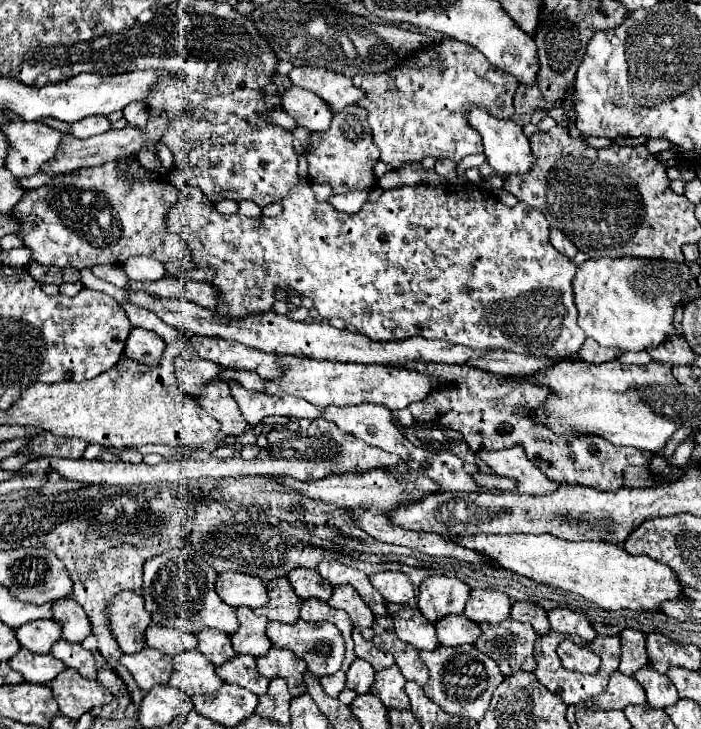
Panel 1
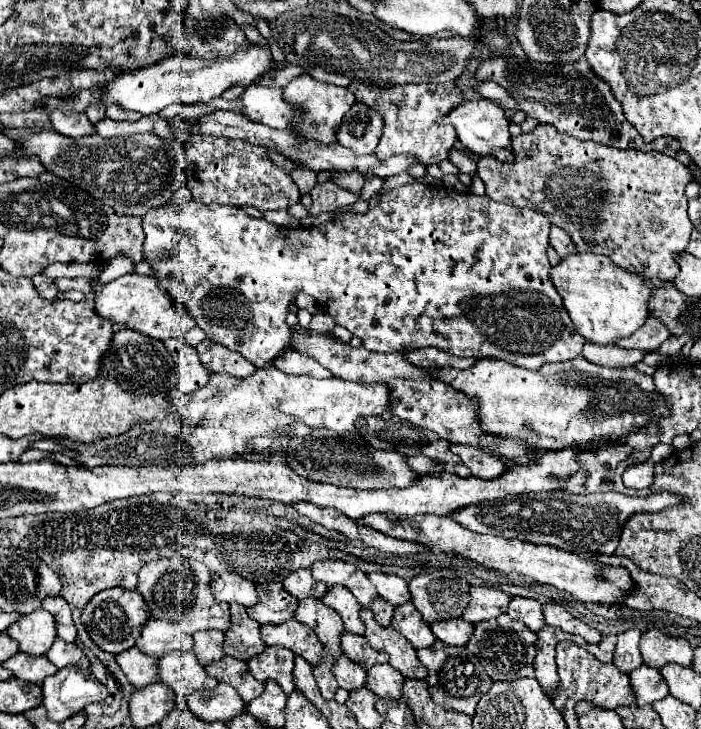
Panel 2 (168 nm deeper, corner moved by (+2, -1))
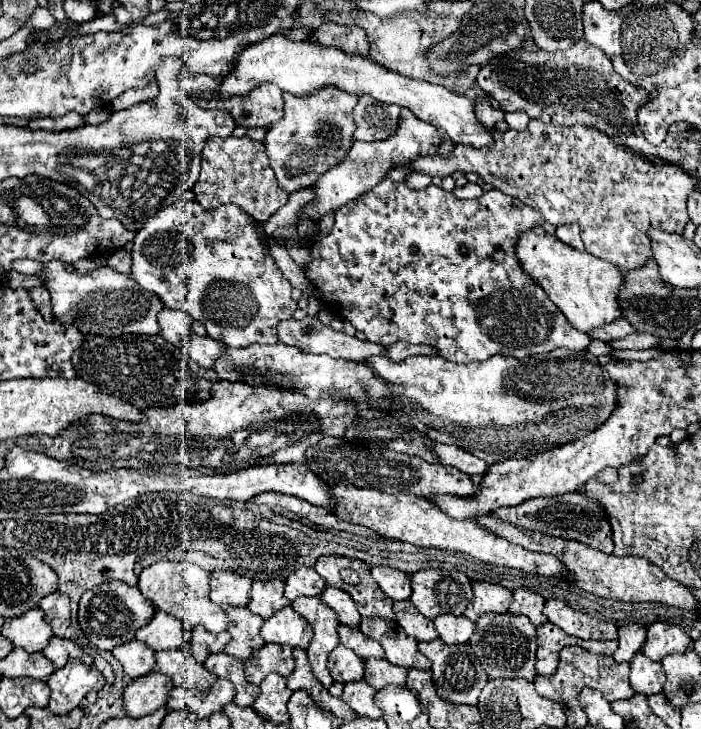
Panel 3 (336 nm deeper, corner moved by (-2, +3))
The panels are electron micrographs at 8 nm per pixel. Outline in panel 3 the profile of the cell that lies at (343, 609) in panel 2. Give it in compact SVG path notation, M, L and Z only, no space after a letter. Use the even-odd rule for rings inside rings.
M325 587L325 591L321 593L321 601L337 613L337 617L343 625L359 627L361 617L357 613L357 607L355 607L349 593L345 593L341 589L335 589L335 587Z

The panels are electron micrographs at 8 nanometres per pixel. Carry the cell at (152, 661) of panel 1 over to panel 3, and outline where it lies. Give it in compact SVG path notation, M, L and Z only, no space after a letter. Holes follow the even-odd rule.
M137 639L115 647L111 653L123 665L125 675L129 675L131 679L143 677L143 675L147 675L147 673L151 673L155 669L153 651L147 645L139 643Z

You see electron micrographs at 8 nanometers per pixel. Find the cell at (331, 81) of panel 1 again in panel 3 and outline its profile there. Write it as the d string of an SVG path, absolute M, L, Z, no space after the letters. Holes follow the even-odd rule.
M325 87L309 97L283 93L283 101L283 117L275 125L271 125L271 129L267 129L263 145L267 149L269 165L275 171L279 187L291 195L303 187L313 185L327 169L339 165L347 157L355 141L353 109L357 105L357 97L337 91L335 87ZM327 129L335 129L333 133L337 137L327 139Z

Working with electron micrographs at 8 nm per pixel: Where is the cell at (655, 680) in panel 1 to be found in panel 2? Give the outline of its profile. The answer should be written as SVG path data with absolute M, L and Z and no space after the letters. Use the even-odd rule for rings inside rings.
M641 665L629 677L639 705L651 705L669 695L667 683L663 681L663 675L657 669Z

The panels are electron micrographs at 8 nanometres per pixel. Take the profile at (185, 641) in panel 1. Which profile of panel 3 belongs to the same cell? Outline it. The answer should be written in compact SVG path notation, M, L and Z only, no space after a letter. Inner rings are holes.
M157 611L151 617L151 621L137 631L135 639L143 641L153 651L183 647L185 645L183 623L179 619L175 619L175 617L171 617L169 613Z

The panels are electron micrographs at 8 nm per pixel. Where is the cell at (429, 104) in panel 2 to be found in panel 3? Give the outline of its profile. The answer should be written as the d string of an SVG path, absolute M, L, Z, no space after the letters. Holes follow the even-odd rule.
M403 109L399 129L393 137L389 137L385 141L373 141L373 143L355 141L355 145L349 151L349 155L345 157L345 161L335 165L333 169L329 169L323 177L319 177L319 181L313 185L313 199L297 213L295 225L299 225L301 217L307 217L309 221L319 223L327 213L337 211L339 207L347 205L355 197L371 191L379 181L385 179L385 175L391 169L397 169L399 165L407 165L407 163L415 161L417 157L437 155L439 143L441 143L441 133L437 127L419 121L409 109Z

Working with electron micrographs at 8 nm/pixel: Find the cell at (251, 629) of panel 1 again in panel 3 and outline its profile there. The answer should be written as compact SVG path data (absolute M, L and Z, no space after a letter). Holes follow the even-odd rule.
M225 607L227 611L227 631L231 633L231 641L225 647L225 651L241 661L251 657L261 645L263 639L259 635L259 629L263 625L263 619L255 613L251 613L247 607Z

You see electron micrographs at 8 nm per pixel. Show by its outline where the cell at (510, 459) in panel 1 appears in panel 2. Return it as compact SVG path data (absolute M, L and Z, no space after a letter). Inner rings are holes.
M451 445L451 451L461 457L461 461L471 469L475 477L495 479L499 473L503 473L503 469L507 469L507 463L489 453L483 453L481 449L473 449L471 445Z

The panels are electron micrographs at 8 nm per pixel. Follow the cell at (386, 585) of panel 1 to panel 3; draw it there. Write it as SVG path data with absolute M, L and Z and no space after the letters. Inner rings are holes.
M371 567L371 575L383 593L393 601L405 601L411 597L411 581L405 573L391 567Z

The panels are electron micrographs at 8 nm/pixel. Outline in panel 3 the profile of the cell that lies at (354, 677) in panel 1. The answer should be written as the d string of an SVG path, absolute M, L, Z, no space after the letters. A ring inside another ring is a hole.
M345 645L335 647L329 655L329 661L327 661L327 669L329 669L333 681L339 681L339 683L361 681L363 667L365 667L365 661L357 653L353 653L351 649L347 649Z

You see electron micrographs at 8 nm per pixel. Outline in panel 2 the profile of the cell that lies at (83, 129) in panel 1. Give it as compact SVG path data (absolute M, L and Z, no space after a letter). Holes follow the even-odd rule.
M53 111L49 117L53 123L53 129L65 137L85 137L85 135L97 133L95 125L87 119L87 115L81 115L81 113L63 115L61 111Z

